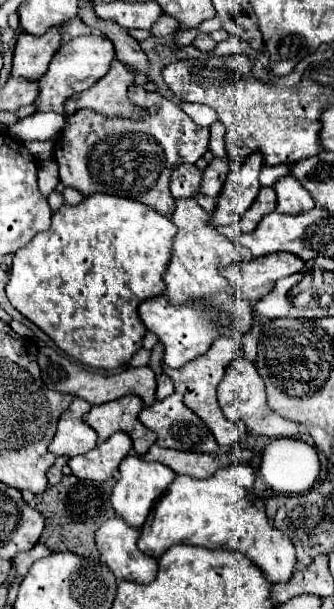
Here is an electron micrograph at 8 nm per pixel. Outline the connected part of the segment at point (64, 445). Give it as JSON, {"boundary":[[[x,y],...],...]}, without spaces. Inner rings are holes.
{"boundary":[[[74,398],[70,410],[60,418],[56,436],[52,438],[48,450],[56,456],[78,456],[86,454],[96,446],[96,432],[82,422],[82,416],[92,408],[92,404],[82,398]]]}

